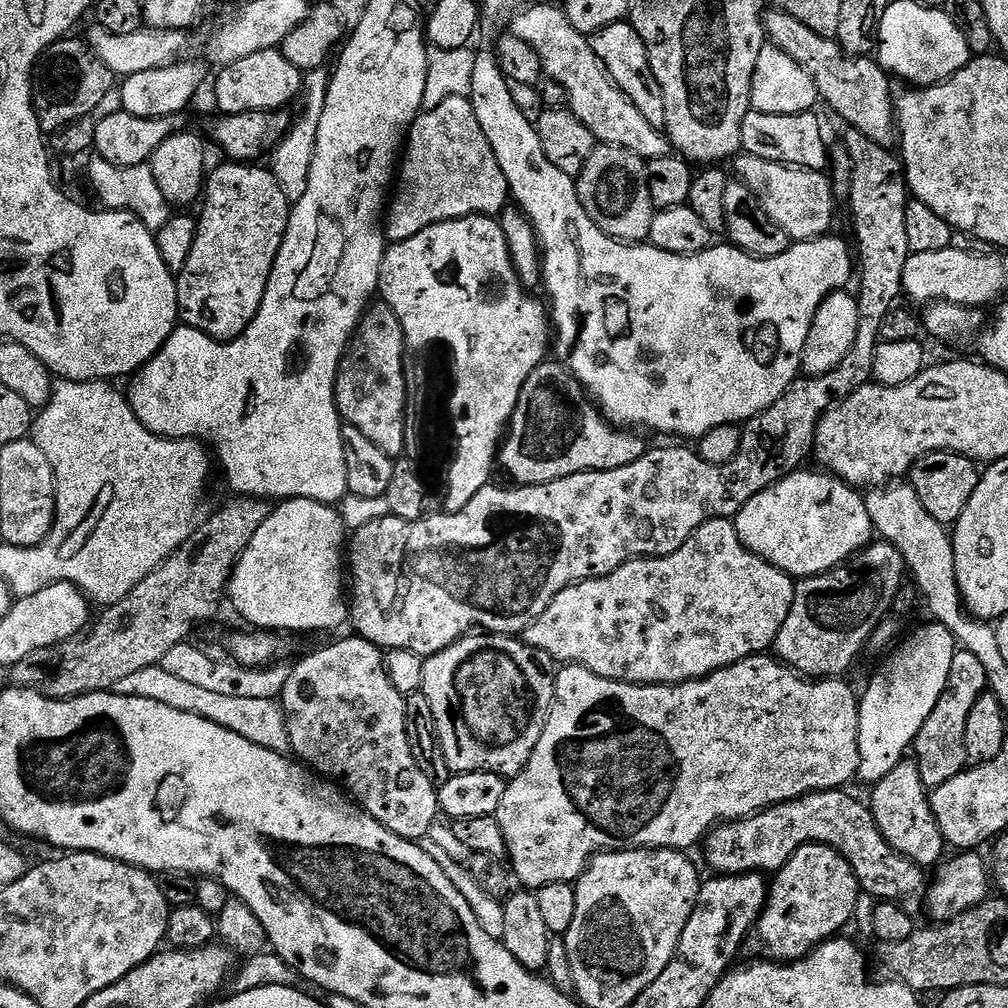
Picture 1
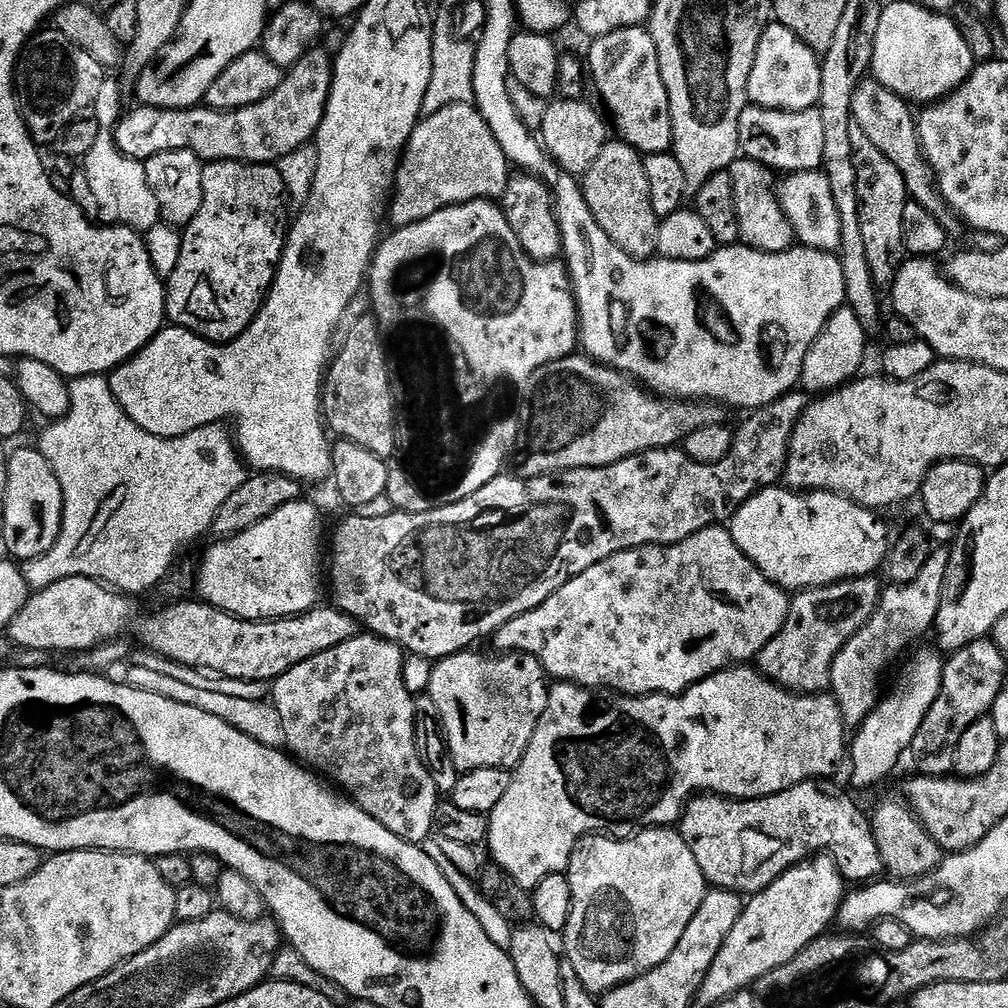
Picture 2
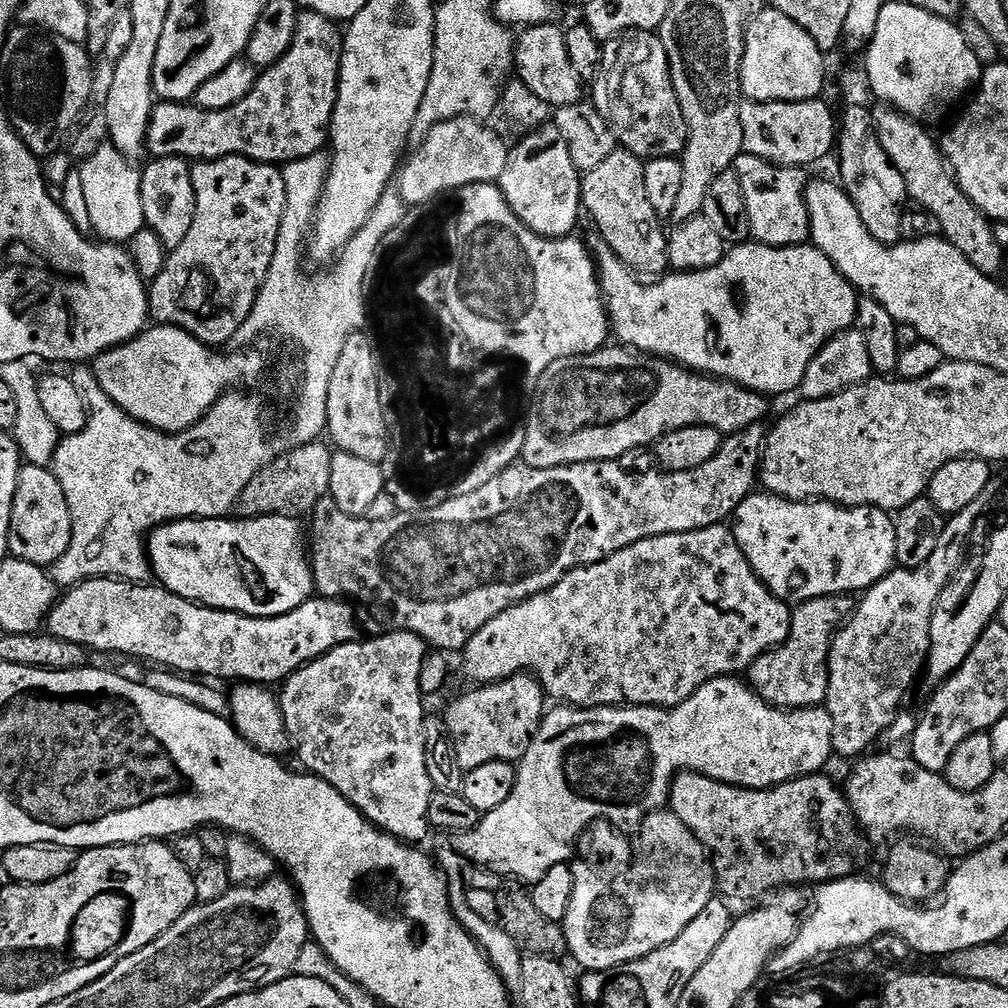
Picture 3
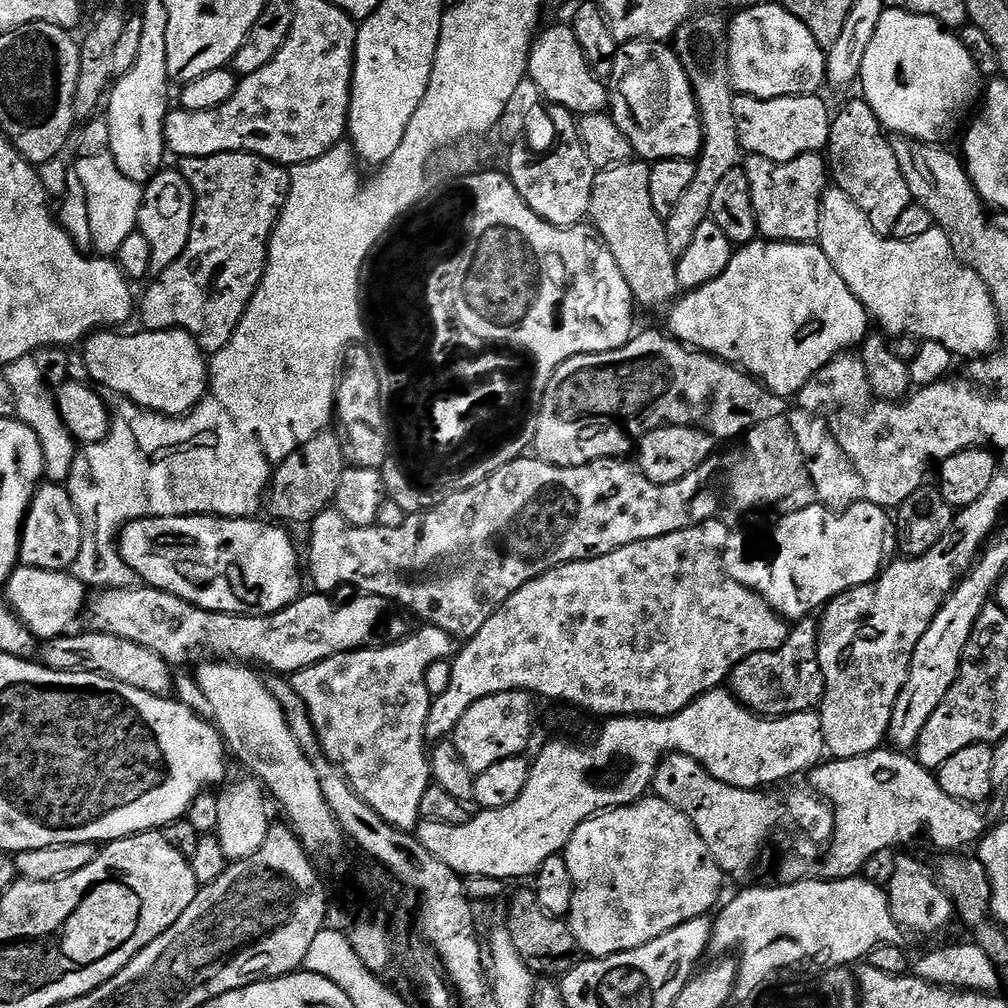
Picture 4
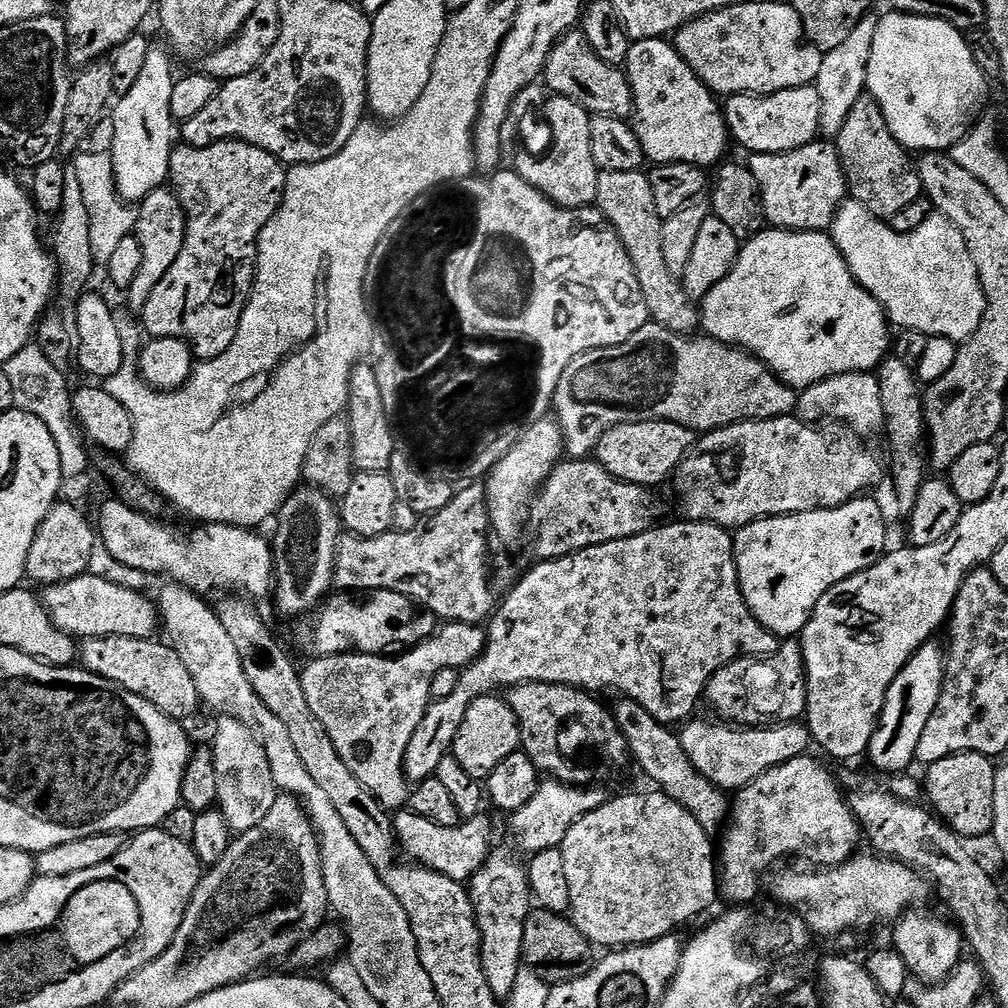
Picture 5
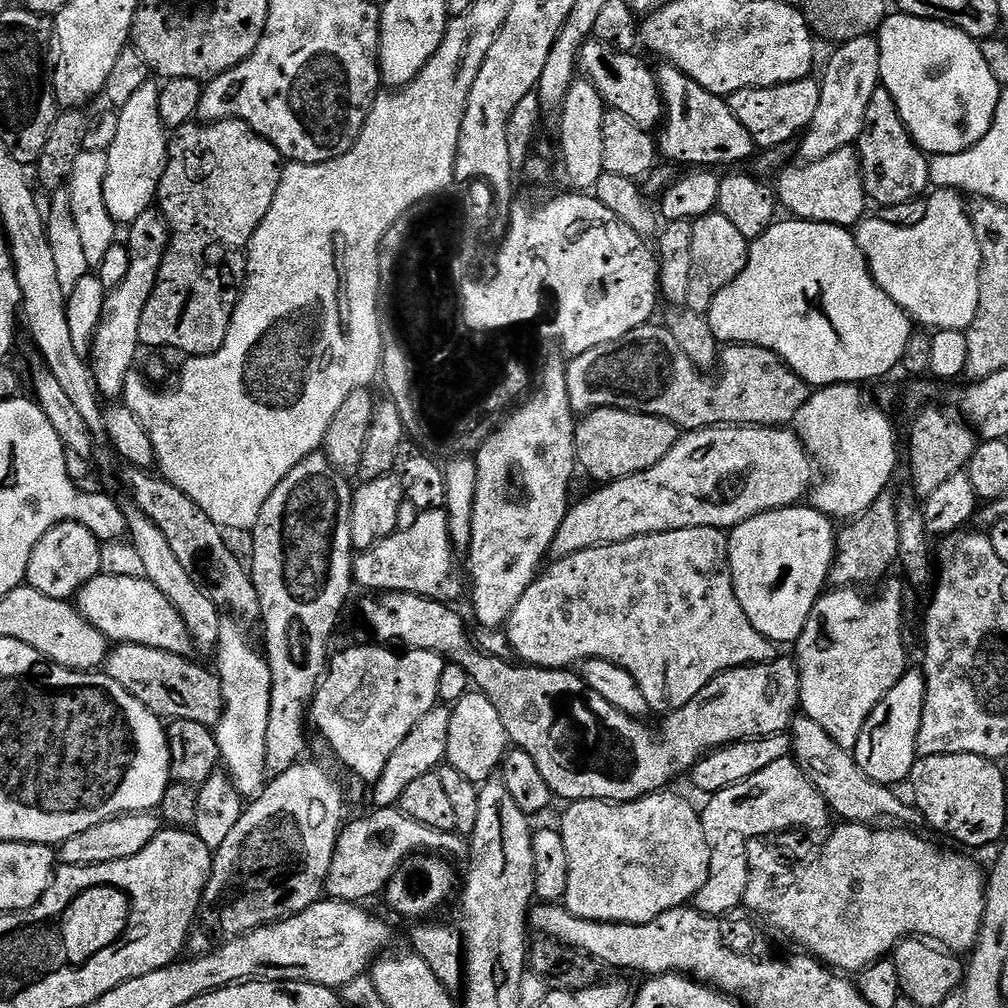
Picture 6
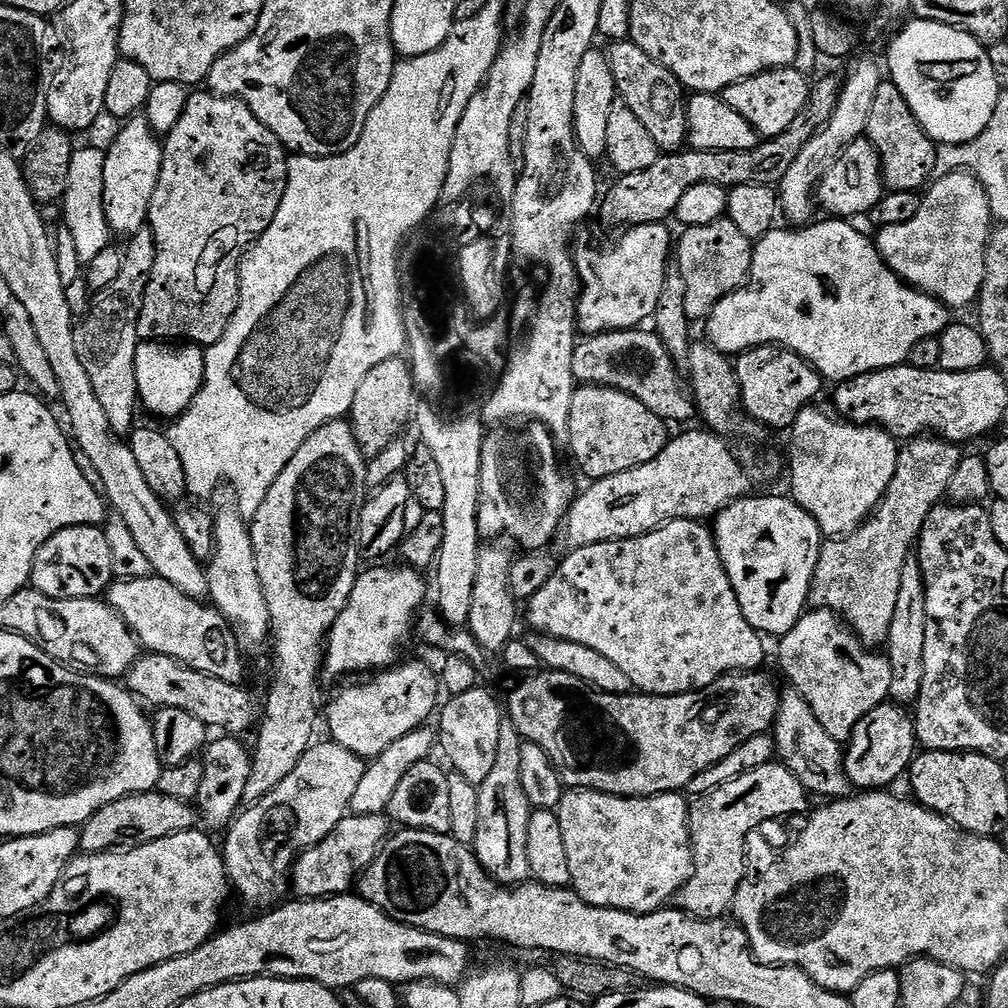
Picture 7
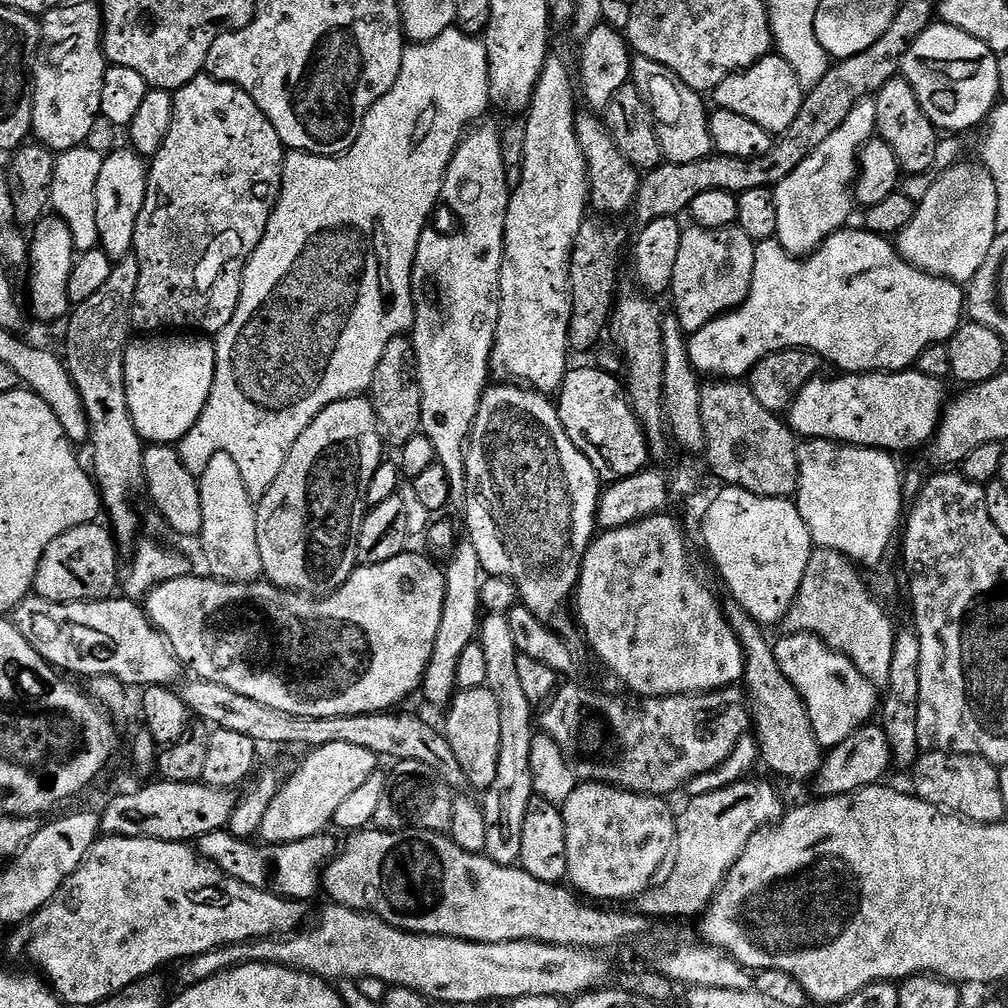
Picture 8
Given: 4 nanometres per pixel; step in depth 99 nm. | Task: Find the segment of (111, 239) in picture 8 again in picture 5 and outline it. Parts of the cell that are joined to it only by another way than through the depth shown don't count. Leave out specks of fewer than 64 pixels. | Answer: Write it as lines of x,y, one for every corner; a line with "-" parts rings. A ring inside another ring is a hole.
152,47
138,82
134,82
134,86
130,86
130,90
115,101
114,111
110,116
114,122
114,146
110,155
116,189
120,197
129,202
144,200
146,194
165,187
169,179
170,158
174,147
174,121
170,110
174,75
172,76
172,60
168,57
169,49
164,48

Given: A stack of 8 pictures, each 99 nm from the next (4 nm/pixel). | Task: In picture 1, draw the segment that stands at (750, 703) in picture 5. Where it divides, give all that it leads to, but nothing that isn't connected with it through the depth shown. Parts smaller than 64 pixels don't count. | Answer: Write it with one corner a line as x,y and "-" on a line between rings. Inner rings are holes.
873,542
855,556
817,576
805,576
796,584
794,602
774,645
777,657
801,676
809,678
840,678
859,656
860,650
871,641
880,621
889,615
896,596
906,584
906,565
902,554
893,544

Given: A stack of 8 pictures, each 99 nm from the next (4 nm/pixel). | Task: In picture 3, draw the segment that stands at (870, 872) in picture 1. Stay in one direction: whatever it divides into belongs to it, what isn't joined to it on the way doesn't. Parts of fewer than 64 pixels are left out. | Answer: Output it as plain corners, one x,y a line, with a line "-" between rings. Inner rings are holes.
682,772
672,784
668,803
670,811
686,822
694,838
711,856
719,891
736,900
756,900
787,884
819,886
830,880
845,880
861,871
868,852
869,845
856,823
847,795
836,789
828,774
799,776
776,788
735,788
696,772

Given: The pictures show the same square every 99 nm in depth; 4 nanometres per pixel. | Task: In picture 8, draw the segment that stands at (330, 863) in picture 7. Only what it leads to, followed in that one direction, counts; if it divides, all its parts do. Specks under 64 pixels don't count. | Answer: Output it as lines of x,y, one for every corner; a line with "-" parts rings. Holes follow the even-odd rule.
226,830
211,832
195,841
194,847
203,860
208,860
218,870
246,882
246,886
265,888
288,900
308,902
322,888
322,873
329,860
336,855
338,843
329,834
311,836
289,844
264,844
240,840

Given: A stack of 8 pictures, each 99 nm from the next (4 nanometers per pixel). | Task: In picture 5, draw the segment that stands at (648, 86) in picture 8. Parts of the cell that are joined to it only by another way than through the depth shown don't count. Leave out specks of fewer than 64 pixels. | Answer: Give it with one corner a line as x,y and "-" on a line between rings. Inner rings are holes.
579,30
567,32
562,39
556,41
556,45
552,47
552,53
544,67
542,80
549,93
577,100
592,116
619,116
621,118
628,118
633,113
632,87
628,81
627,71
615,64
602,62
602,58
598,58
598,54
594,54
590,42
586,42
584,33

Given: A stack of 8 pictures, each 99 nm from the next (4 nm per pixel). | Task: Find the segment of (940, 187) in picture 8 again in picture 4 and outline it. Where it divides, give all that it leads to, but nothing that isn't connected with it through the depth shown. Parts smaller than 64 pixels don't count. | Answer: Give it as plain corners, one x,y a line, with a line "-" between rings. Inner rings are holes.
832,186
824,193
824,200
820,203
818,246
826,258
830,258
834,270
842,274
842,282
850,286
858,302
862,302
868,310
869,317
874,318
875,323
877,320
885,333
907,334
919,336
921,341
942,342
942,346
946,346
946,350
950,350
956,358
979,358
997,351
999,344
996,343
1000,340
1002,329
992,295
980,275
964,263
958,255
957,245
941,228
932,228
922,234
922,238
913,240
889,238
870,226
866,214
858,210
856,203
841,188

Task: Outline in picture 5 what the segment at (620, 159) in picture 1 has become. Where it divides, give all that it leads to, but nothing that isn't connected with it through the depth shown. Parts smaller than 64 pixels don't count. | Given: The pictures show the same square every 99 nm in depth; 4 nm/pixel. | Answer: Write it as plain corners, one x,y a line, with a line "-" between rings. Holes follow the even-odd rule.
643,171
601,172
595,207
612,223
626,246
626,254
630,254
638,286
642,286
642,298
646,298
651,323
679,336
692,336
701,327
702,312
697,301
691,300
686,294
678,277
666,270
666,258
662,258
664,221
654,206
654,190
650,190
647,175

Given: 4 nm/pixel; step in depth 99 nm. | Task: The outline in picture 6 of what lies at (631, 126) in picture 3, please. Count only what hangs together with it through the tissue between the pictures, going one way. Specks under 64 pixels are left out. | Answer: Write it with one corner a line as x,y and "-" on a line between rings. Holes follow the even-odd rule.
664,62
655,69
656,80
660,83
660,96
664,100
664,118
662,127
658,132
658,152
665,161
673,165
688,164
684,166
716,166
712,164
732,164
728,166
740,166
743,160
751,161
757,151
756,143
750,138
746,126
734,118
727,99
723,96
710,94
698,82
694,82
686,74
679,72
674,65

